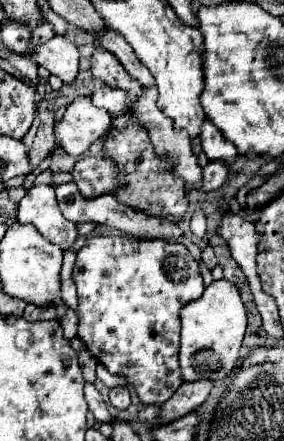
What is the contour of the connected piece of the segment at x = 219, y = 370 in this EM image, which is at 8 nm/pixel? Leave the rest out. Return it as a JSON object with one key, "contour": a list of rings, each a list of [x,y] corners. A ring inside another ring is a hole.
{"contour":[[[226,279],[212,281],[200,299],[186,303],[180,309],[182,333],[180,333],[180,369],[184,381],[196,381],[204,377],[222,379],[240,363],[240,343],[246,331],[246,311],[234,283]]]}

